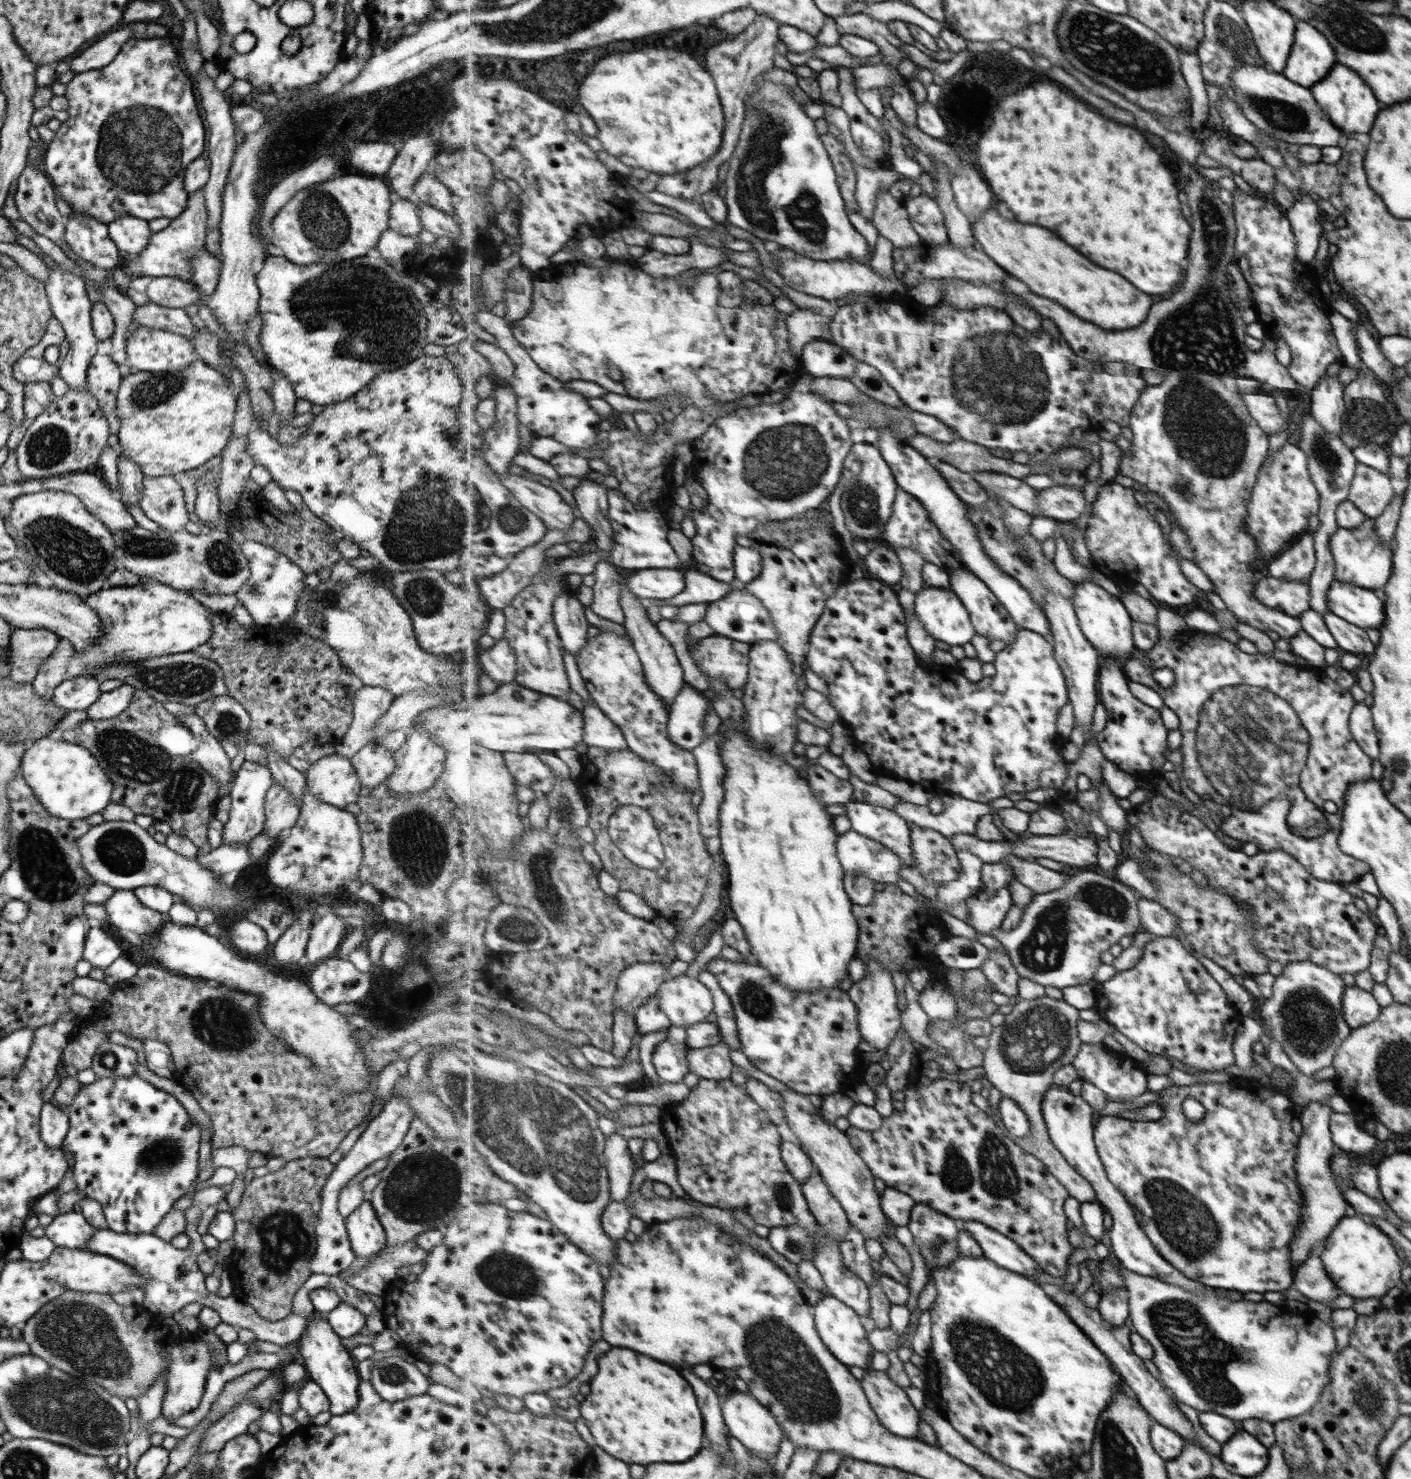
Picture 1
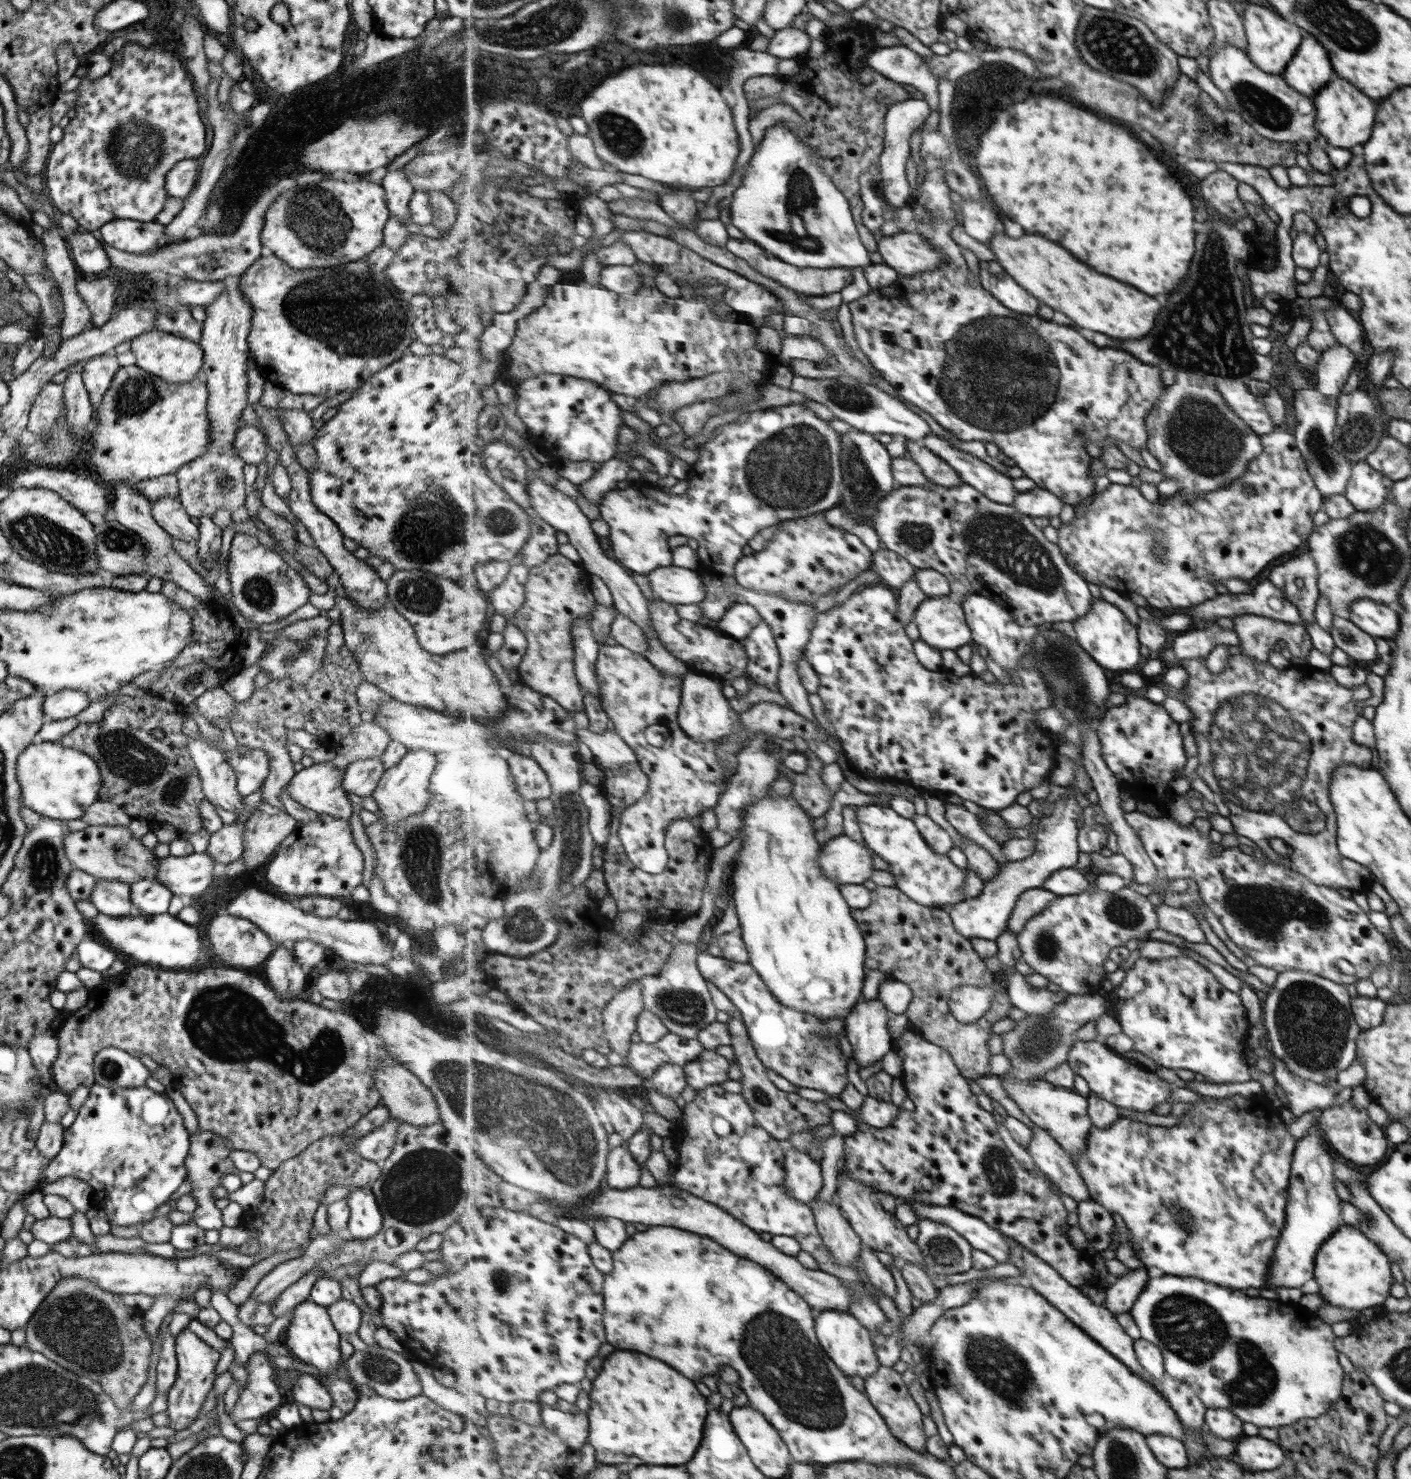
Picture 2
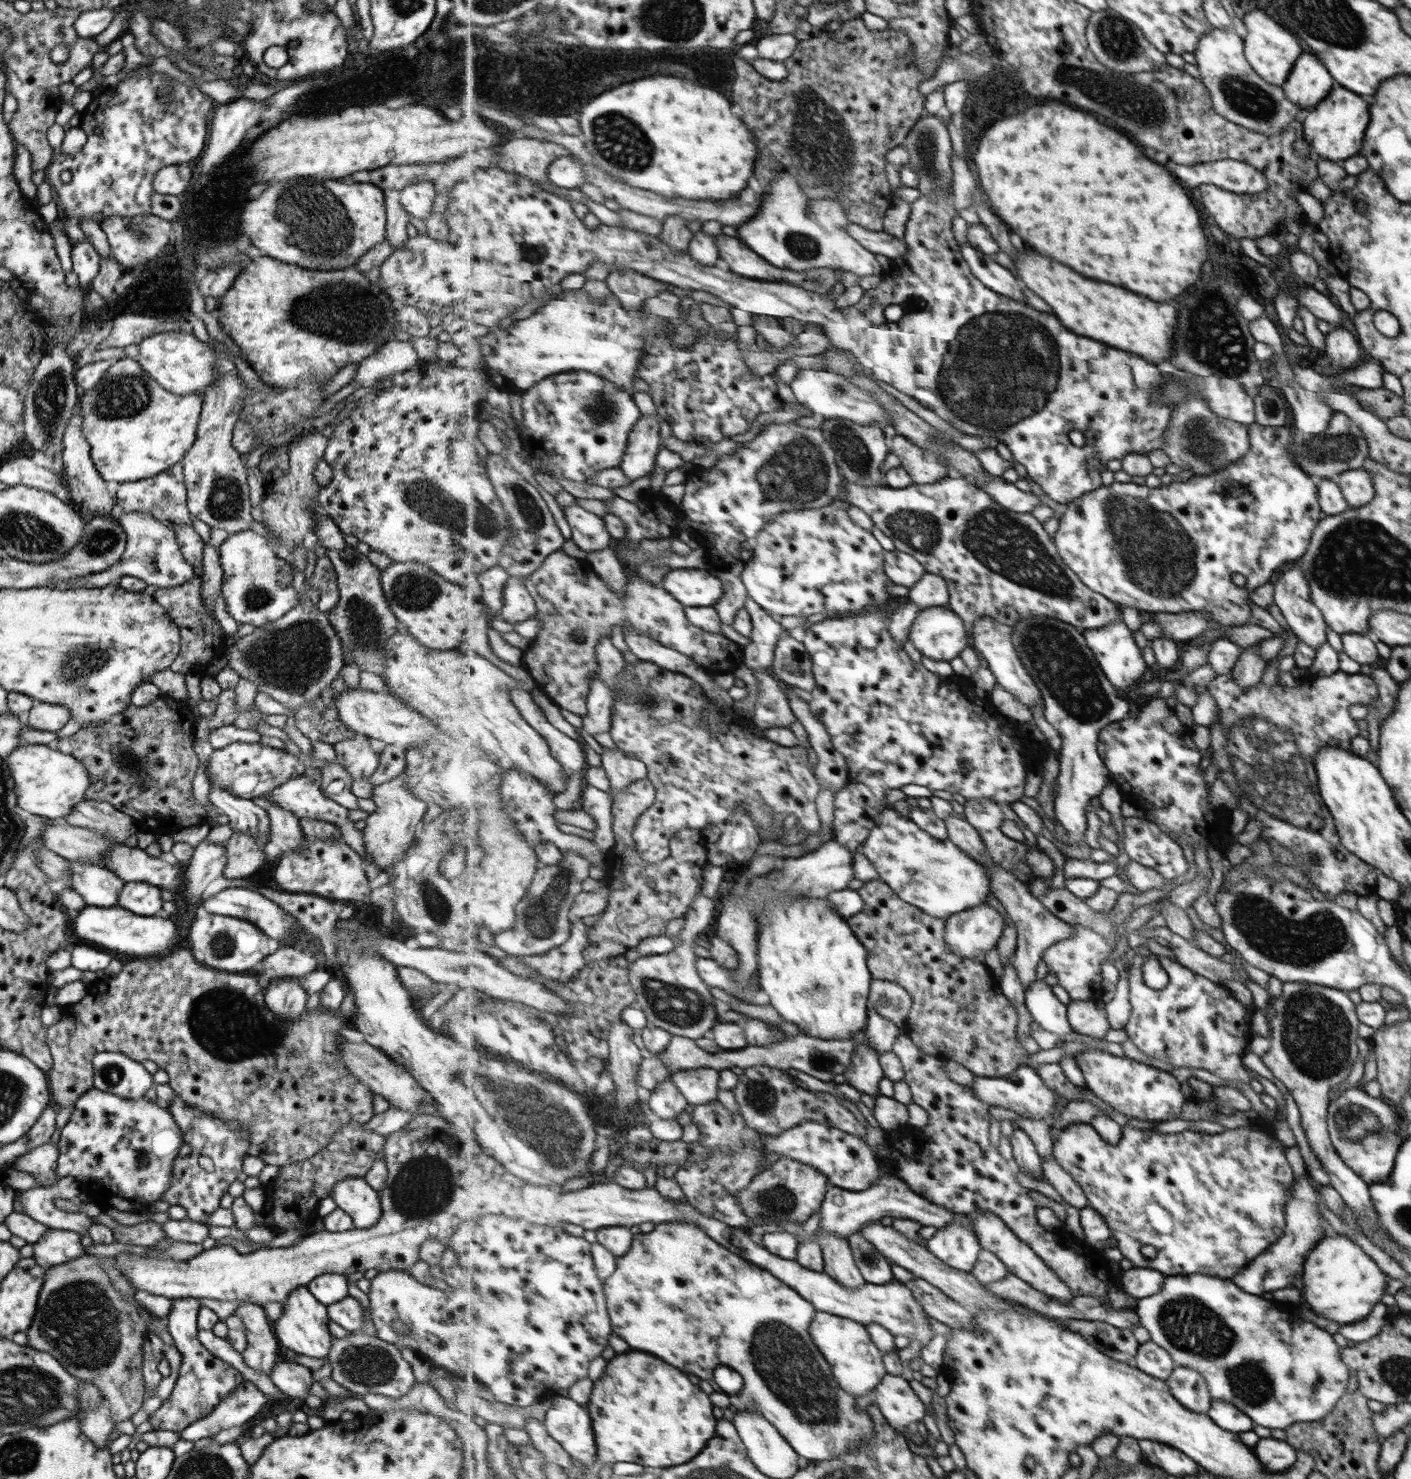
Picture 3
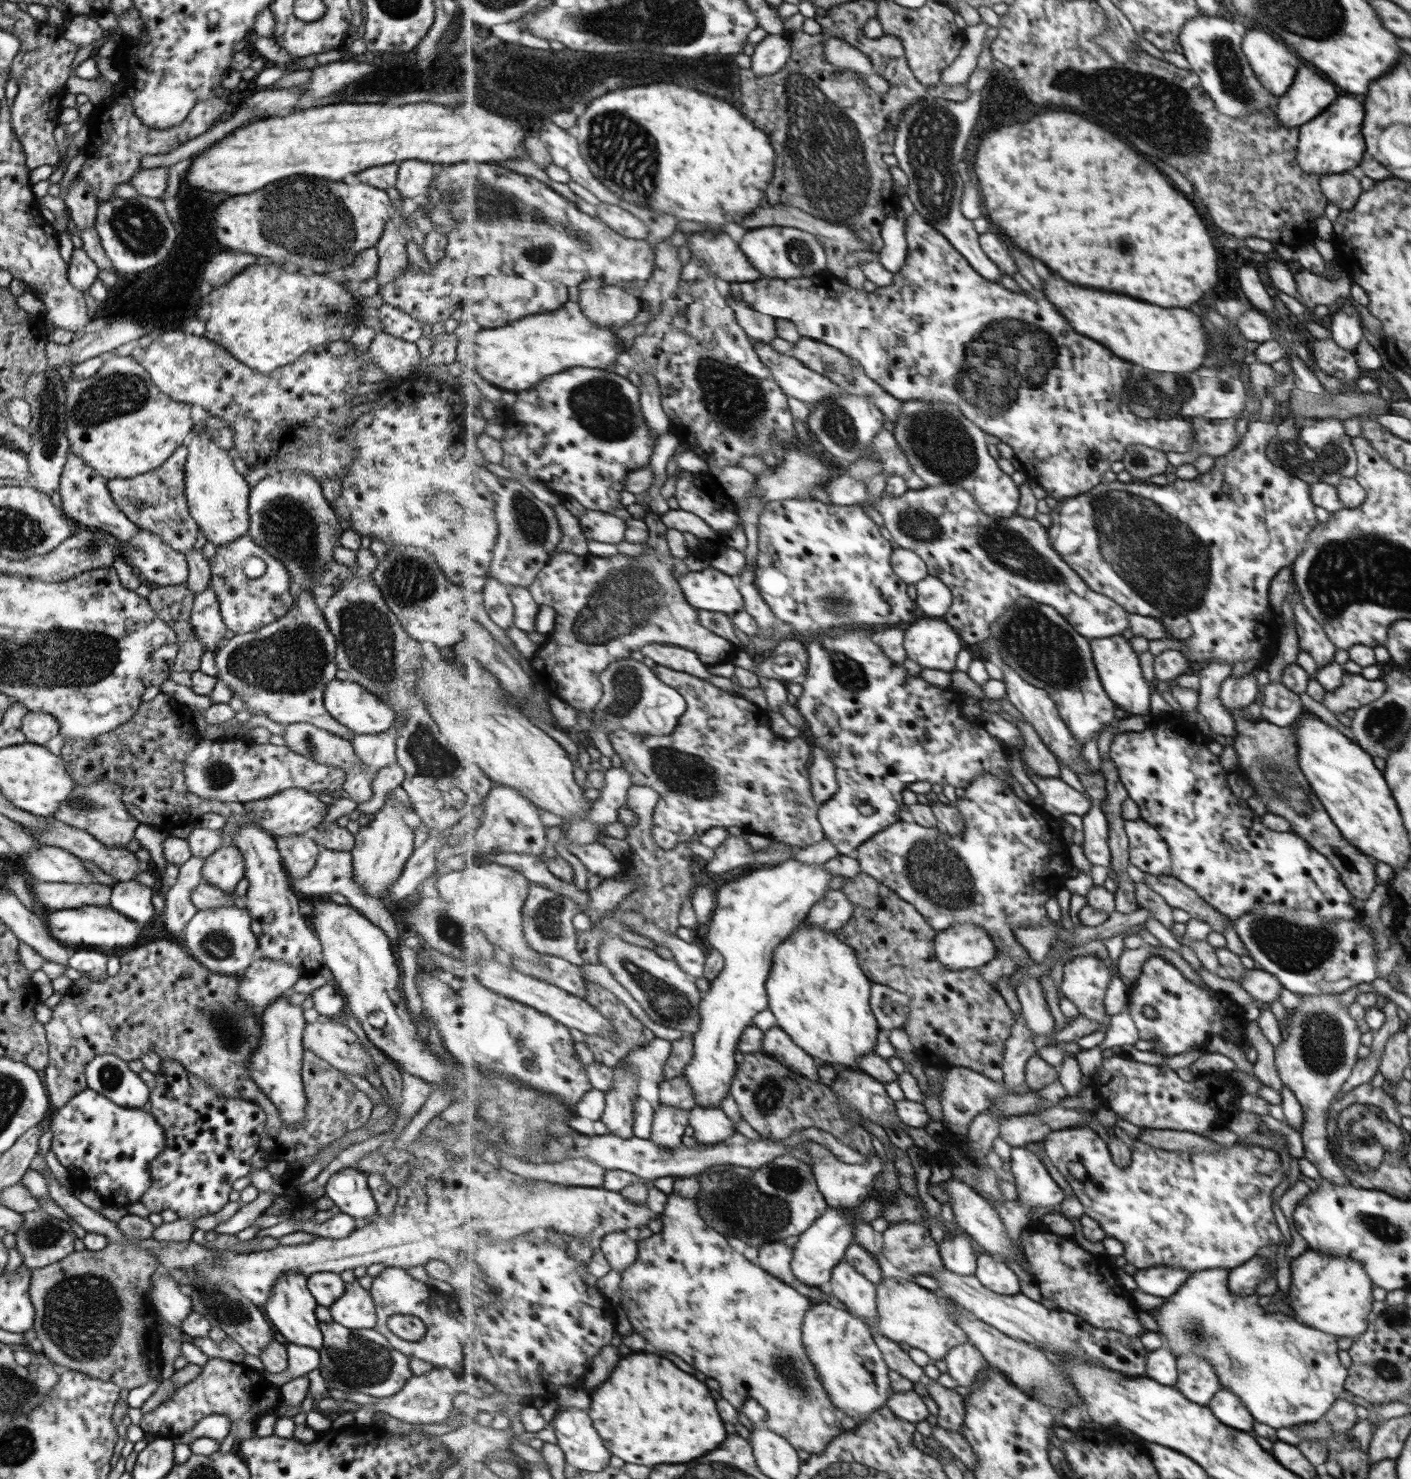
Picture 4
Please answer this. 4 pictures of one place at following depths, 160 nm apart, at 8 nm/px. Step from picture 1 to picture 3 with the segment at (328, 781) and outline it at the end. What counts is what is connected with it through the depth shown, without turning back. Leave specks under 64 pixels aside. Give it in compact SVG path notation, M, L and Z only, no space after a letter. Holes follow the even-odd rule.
M299 775L297 777L291 777L289 780L273 789L271 792L271 799L272 802L277 804L277 807L289 811L289 813L297 820L309 819L333 824L339 830L341 840L349 845L362 858L366 877L368 878L368 882L371 882L381 870L372 864L370 858L366 856L364 846L362 845L361 831L356 830L353 822L348 820L348 810L343 808L343 806L339 806L339 804L334 801L329 800L323 794L324 792L319 788L319 782L313 783L313 781L310 781L307 777Z

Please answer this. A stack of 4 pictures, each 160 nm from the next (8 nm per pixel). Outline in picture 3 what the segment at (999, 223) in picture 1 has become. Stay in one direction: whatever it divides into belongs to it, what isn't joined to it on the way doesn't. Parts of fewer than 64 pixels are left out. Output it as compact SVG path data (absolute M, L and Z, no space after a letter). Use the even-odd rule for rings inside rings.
M1033 250L1021 254L1017 268L1027 286L1033 288L1041 298L1045 298L1053 306L1059 320L1067 328L1073 328L1073 332L1101 340L1105 344L1111 344L1113 348L1129 350L1155 365L1165 362L1171 356L1171 338L1177 326L1175 306L1135 296L1129 290L1113 284L1089 280L1079 272Z

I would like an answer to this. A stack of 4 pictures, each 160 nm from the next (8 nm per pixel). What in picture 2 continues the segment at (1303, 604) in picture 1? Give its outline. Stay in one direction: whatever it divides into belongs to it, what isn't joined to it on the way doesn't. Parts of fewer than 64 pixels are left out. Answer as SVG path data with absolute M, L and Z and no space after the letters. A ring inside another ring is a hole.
M1268 580L1258 583L1252 588L1252 591L1249 594L1219 594L1217 597L1206 600L1202 604L1198 604L1195 607L1189 607L1186 615L1191 619L1191 622L1199 622L1199 620L1213 622L1213 620L1216 620L1218 617L1233 619L1235 615L1254 613L1256 613L1257 616L1265 616L1285 623L1299 625L1302 622L1296 606L1292 604L1292 602L1286 600L1284 594L1282 594L1280 590L1277 590Z

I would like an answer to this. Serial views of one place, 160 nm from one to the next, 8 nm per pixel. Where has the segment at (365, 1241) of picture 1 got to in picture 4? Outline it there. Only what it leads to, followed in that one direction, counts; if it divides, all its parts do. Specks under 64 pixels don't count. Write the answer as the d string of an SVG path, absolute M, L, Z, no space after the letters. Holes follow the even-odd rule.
M347 1167L329 1176L324 1196L333 1201L334 1210L357 1221L376 1215L377 1205L366 1184L366 1175Z

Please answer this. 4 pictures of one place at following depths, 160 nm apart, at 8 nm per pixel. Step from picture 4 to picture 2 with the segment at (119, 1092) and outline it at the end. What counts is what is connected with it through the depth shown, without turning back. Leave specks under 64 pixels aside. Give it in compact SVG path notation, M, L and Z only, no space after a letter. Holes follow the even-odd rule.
M119 1048L99 1049L92 1058L94 1082L109 1088L135 1088L145 1085L150 1071L139 1061Z

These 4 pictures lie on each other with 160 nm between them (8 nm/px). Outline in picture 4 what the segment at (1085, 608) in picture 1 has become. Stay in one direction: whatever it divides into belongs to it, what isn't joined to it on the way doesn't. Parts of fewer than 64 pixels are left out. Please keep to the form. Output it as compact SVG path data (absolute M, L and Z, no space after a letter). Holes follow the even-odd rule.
M1121 635L1105 638L1090 639L1094 660L1099 670L1101 681L1104 682L1105 691L1116 702L1122 715L1147 714L1149 710L1149 688L1147 682L1141 678L1137 656L1133 654L1130 640Z

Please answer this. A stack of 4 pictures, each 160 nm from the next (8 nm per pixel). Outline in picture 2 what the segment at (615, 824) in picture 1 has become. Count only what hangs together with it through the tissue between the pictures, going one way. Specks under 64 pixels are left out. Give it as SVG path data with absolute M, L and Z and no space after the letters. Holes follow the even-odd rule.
M602 645L600 648L597 665L597 682L599 682L599 697L605 713L612 721L613 728L619 733L619 736L625 740L625 743L633 749L638 762L651 780L651 790L643 799L638 800L623 813L620 813L619 833L622 846L626 848L628 857L645 872L651 874L661 874L670 861L670 852L666 847L666 836L668 827L673 821L681 819L690 819L694 821L701 812L714 809L720 803L721 797L726 790L724 778L728 776L728 770L723 762L717 756L719 744L717 741L699 744L693 742L688 734L679 726L679 709L681 709L681 695L683 695L683 678L671 678L661 672L657 665L654 665L647 657L637 654L629 648L621 645ZM651 726L659 726L657 738L661 738L661 726L666 726L669 735L663 732L663 736L671 739L669 746L655 746L649 740L647 730Z

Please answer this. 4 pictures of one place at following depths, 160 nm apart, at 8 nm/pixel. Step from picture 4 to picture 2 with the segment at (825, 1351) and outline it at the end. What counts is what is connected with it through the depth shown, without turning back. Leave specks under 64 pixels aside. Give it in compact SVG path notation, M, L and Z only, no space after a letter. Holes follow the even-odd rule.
M843 1310L816 1313L816 1335L828 1355L848 1377L860 1376L865 1379L880 1369L881 1364L875 1354L876 1346L873 1345L873 1333L853 1314Z

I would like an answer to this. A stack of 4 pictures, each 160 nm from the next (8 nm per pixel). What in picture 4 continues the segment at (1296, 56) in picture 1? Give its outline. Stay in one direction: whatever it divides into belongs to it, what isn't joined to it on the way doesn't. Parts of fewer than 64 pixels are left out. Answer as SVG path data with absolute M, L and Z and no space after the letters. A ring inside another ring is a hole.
M1301 68L1297 72L1297 84L1293 84L1293 92L1289 96L1279 96L1274 106L1274 118L1281 126L1300 127L1315 119L1324 108L1335 100L1335 88L1319 78L1309 68Z

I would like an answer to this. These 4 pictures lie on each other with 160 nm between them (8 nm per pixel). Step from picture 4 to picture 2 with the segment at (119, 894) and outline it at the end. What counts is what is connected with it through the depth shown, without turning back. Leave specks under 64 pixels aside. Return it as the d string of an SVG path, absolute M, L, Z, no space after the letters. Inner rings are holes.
M141 879L128 884L131 904L145 915L160 915L168 912L172 892L157 880Z

